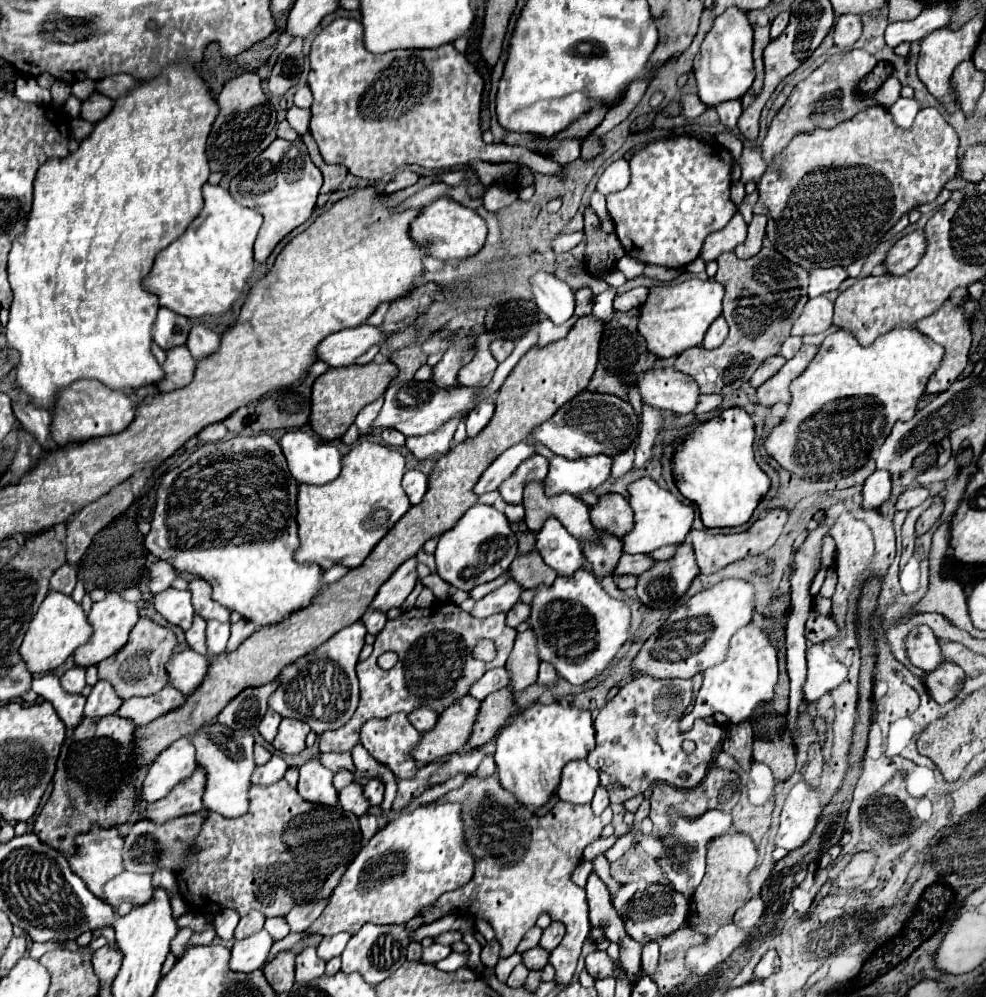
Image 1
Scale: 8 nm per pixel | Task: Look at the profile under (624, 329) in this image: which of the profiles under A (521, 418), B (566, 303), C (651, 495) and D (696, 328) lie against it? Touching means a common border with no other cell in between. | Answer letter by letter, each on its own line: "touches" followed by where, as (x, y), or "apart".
A: touches (600, 343)
B: apart
C: apart
D: touches (643, 337)

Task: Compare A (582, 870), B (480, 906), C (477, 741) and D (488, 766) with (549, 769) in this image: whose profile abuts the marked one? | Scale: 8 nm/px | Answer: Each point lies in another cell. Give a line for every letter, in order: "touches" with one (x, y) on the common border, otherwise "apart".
A: apart
B: touches (514, 795)
C: touches (505, 724)
D: touches (495, 766)

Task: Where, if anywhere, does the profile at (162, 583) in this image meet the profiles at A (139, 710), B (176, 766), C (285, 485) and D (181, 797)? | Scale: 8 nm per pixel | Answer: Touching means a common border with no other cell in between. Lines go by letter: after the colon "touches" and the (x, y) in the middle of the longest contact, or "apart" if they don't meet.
A: apart
B: apart
C: touches (170, 564)
D: apart

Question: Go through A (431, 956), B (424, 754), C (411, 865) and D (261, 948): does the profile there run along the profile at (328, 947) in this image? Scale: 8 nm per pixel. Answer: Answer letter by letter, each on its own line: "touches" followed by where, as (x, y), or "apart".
A: apart
B: apart
C: touches (336, 933)
D: apart

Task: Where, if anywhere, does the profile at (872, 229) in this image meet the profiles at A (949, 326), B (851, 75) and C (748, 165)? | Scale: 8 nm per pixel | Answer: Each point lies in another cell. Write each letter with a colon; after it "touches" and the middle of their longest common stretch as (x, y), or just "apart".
A: apart
B: touches (823, 128)
C: touches (763, 173)

